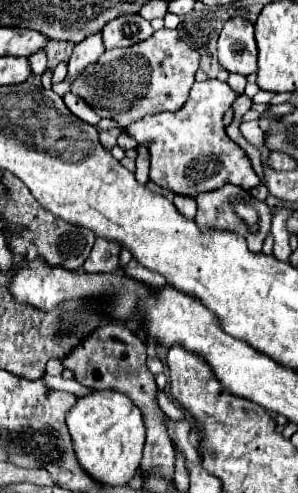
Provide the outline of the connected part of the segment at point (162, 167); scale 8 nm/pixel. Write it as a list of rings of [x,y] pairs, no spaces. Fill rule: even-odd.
[[[204,80],[194,82],[186,104],[176,112],[148,114],[138,122],[132,122],[126,132],[138,142],[148,144],[150,150],[150,178],[176,194],[198,196],[206,190],[216,190],[224,184],[238,184],[246,190],[260,184],[258,174],[252,168],[248,154],[230,140],[224,126],[224,114],[238,98],[238,92],[228,82]]]

